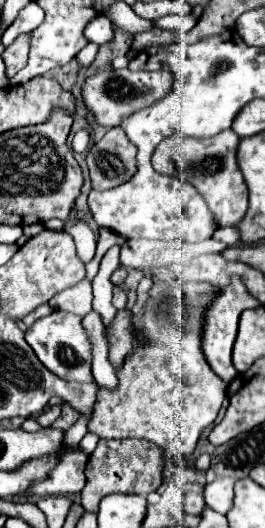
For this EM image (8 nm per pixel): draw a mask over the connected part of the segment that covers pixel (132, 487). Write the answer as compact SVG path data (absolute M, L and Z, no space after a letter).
M100 440L96 450L90 454L86 464L86 486L82 496L82 506L88 512L96 512L96 504L112 492L140 494L146 496L160 488L162 484L162 450L148 440Z

